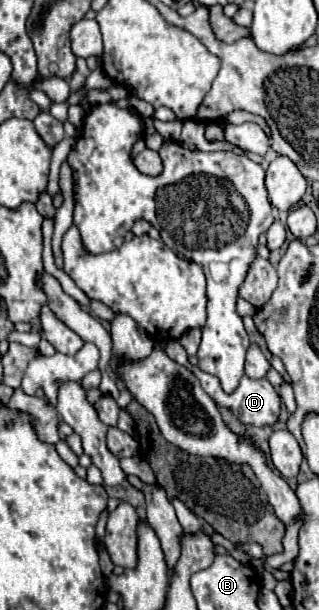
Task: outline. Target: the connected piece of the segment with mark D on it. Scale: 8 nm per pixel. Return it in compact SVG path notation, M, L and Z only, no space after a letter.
M169 340L165 351L172 360L190 369L194 376L200 380L204 392L206 392L220 408L228 408L242 424L246 424L246 426L248 426L248 424L252 424L252 426L270 426L270 424L274 424L274 422L278 420L278 416L280 416L280 394L274 390L274 386L272 386L266 378L254 380L254 378L248 378L248 376L244 374L242 380L240 380L240 384L238 384L238 388L236 388L232 394L226 394L226 392L222 390L220 380L218 380L216 376L206 374L206 372L202 372L198 366L188 362L187 353L179 340Z

